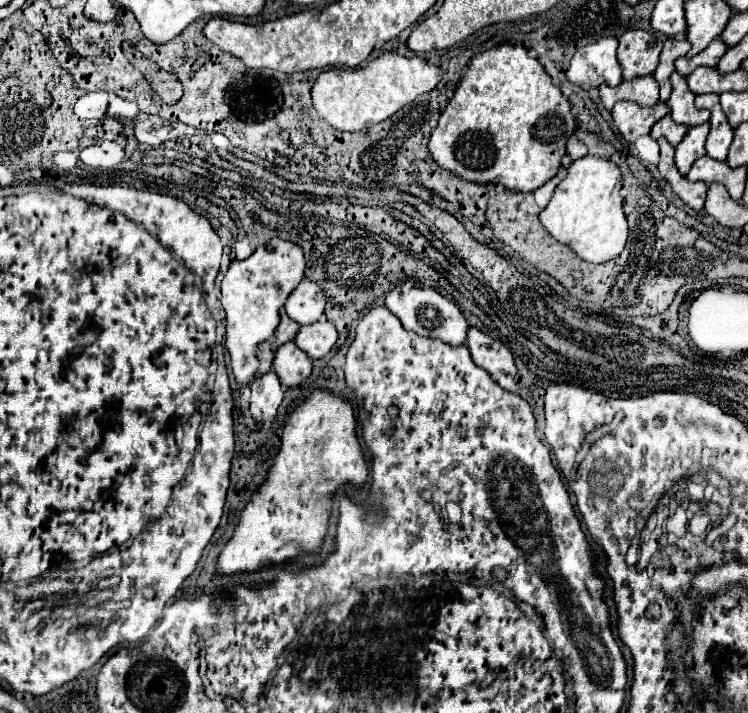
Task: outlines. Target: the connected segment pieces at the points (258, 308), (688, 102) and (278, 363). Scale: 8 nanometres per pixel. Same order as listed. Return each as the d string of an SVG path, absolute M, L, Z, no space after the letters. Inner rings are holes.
M273 238L259 246L247 260L233 262L221 282L221 304L227 314L227 334L225 346L231 358L231 370L239 386L249 384L257 370L259 360L255 354L257 344L269 340L279 326L279 310L283 308L287 296L299 286L305 272L305 258L297 244Z
M673 72L671 74L671 88L673 90L671 90L667 104L671 108L673 122L685 124L687 128L693 128L693 126L701 126L709 120L709 112L693 108L695 96L693 96L693 92L689 92L685 76L679 76L677 72Z
M285 344L285 348L277 350L273 370L285 388L293 388L311 374L311 358L307 358L295 344Z

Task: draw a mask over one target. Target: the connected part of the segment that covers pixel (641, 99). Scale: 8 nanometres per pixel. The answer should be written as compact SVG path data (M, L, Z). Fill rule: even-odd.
M645 76L643 80L621 82L615 88L599 86L599 94L601 94L601 102L607 110L611 110L615 106L615 102L619 102L619 100L629 100L629 102L635 102L645 108L657 104L657 100L659 100L657 82L651 76Z

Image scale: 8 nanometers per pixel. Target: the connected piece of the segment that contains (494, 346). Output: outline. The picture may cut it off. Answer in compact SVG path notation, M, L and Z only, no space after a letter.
M471 328L467 336L467 348L471 352L473 362L485 368L489 374L497 374L497 372L511 374L511 376L517 374L517 366L509 348L493 340L489 334L483 334L481 330Z

